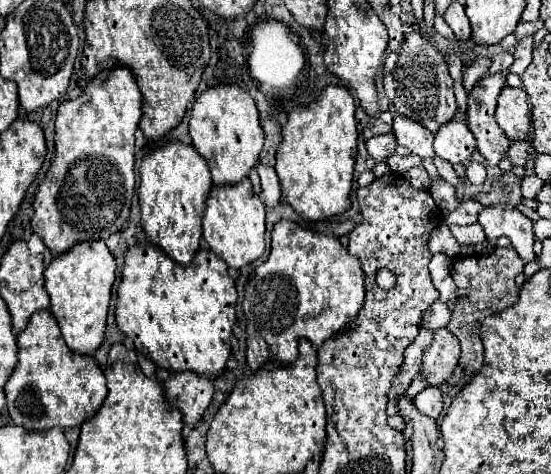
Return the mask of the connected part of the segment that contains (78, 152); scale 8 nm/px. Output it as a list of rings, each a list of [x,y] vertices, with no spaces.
[[[124,67],[102,71],[78,99],[60,103],[54,161],[32,203],[32,231],[54,255],[64,255],[84,241],[108,239],[128,221],[136,185],[134,133],[140,119],[142,95],[134,75]]]

